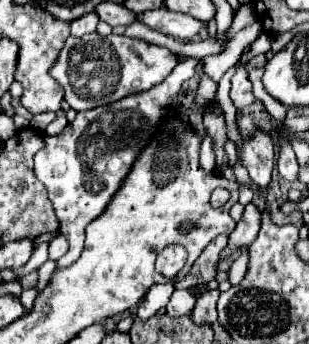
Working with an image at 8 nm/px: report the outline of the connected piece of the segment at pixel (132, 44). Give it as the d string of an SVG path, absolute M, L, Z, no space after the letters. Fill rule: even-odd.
M95 32L83 38L67 38L65 46L61 48L49 72L65 90L67 104L73 110L81 112L81 110L105 106L109 102L117 102L131 94L151 90L153 86L161 84L169 76L175 64L177 64L177 56L167 48L127 36L117 36L117 34L109 34L101 38Z

